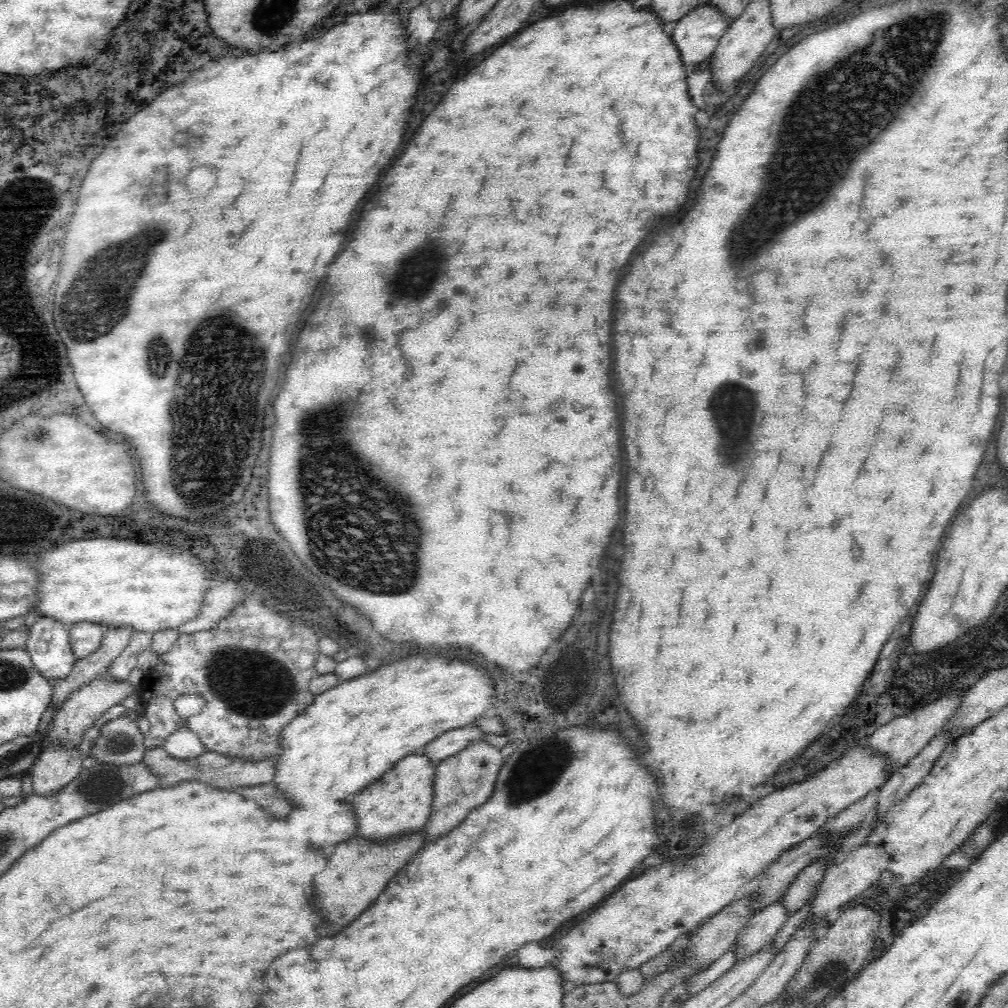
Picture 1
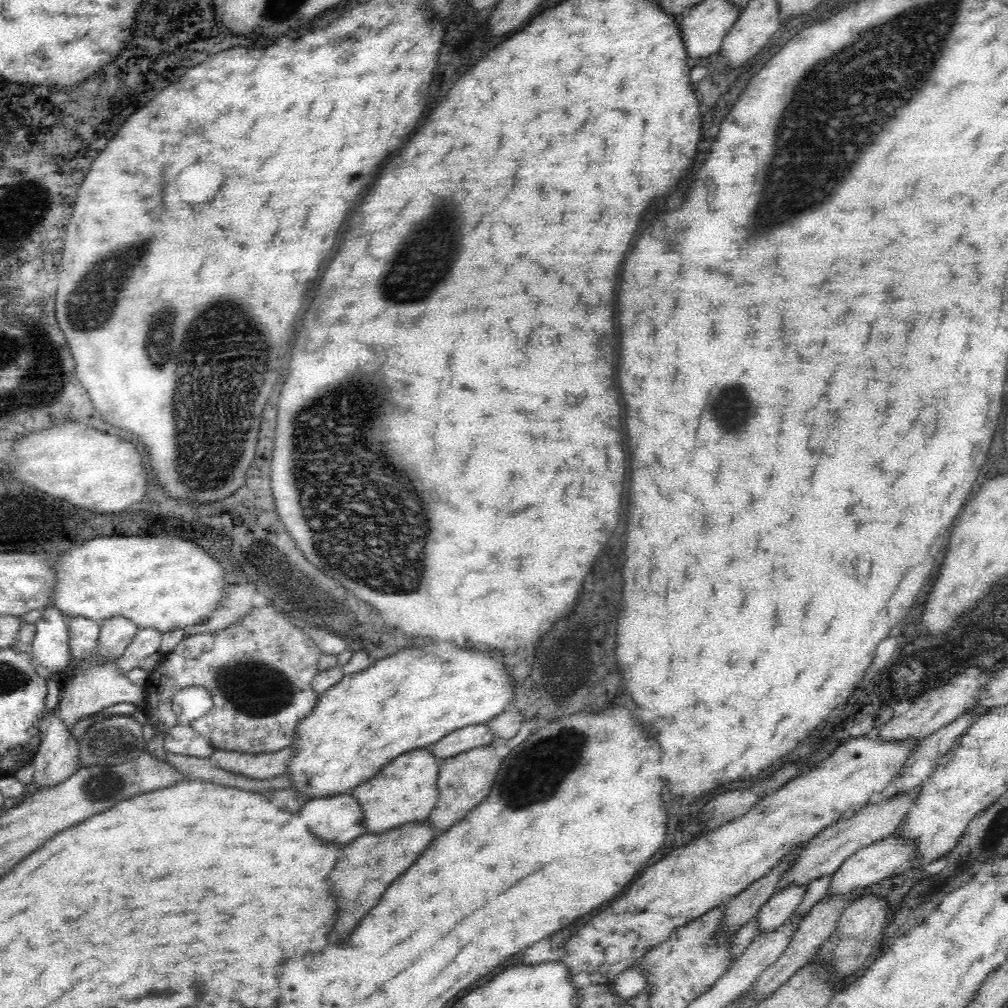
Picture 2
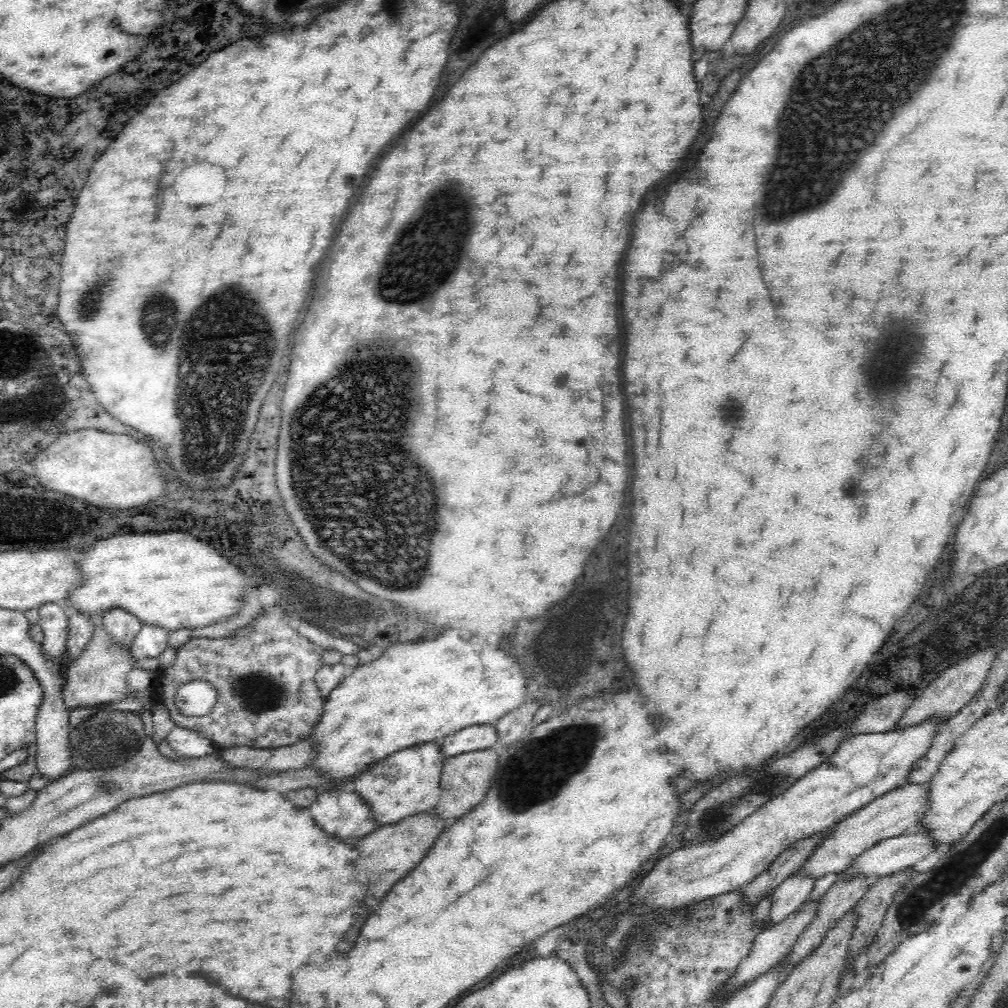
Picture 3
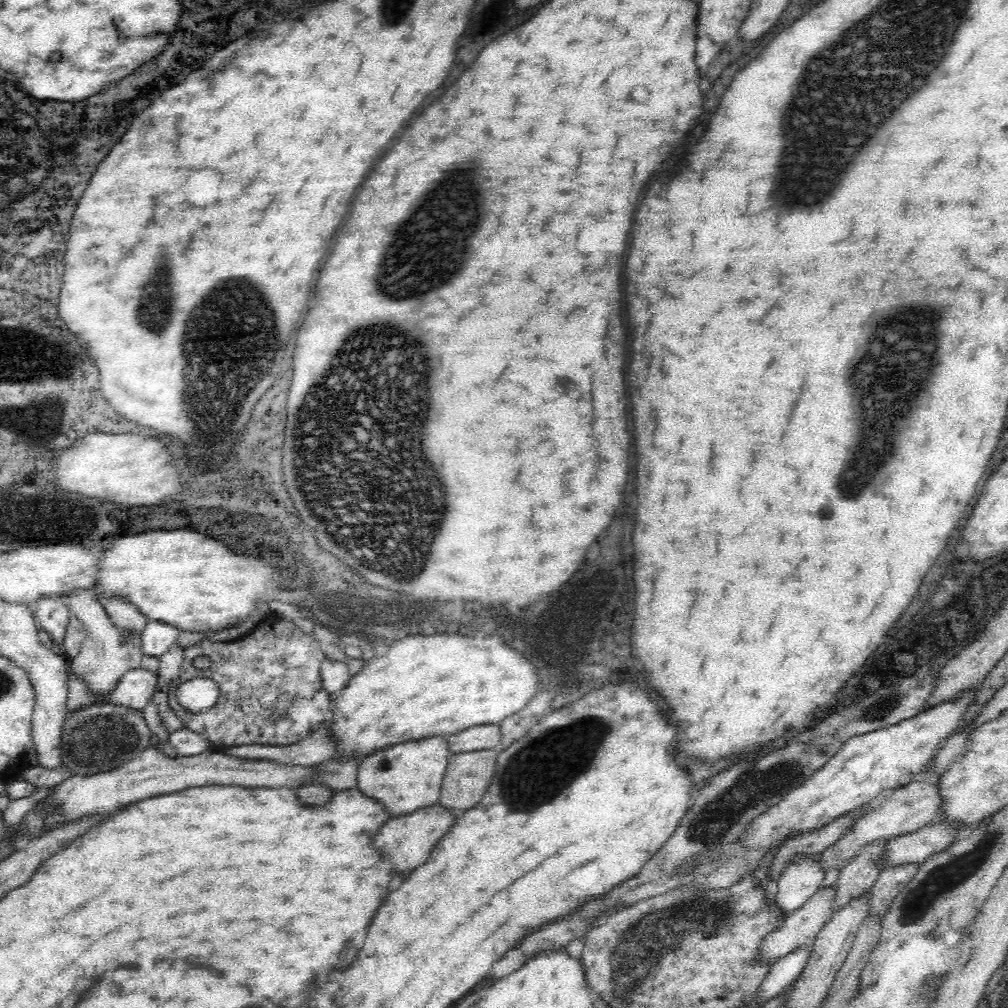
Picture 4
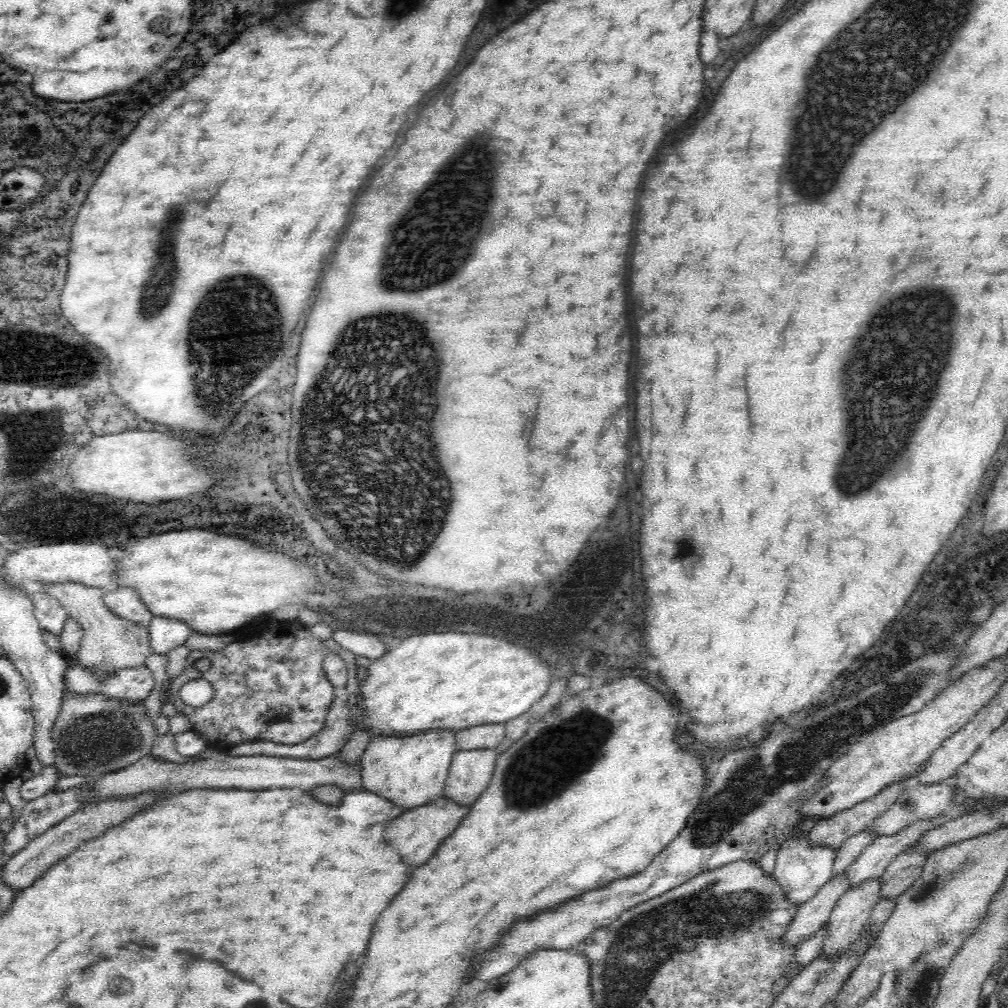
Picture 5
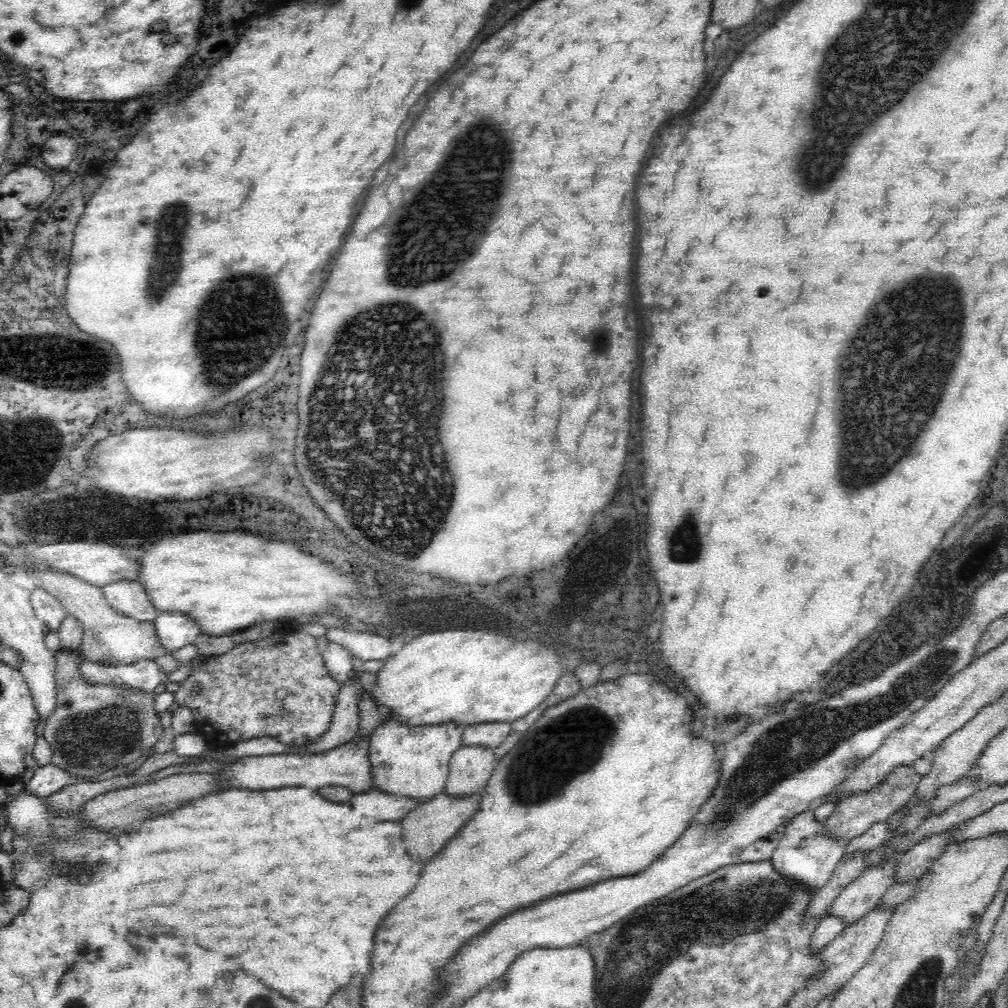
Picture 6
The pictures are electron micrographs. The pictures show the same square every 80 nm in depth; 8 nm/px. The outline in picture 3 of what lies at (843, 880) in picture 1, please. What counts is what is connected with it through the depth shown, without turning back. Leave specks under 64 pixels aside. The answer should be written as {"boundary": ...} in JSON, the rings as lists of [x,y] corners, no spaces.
{"boundary":[[[925,832],[889,838],[859,854],[838,877],[842,878],[845,873],[849,876],[863,874],[876,879],[878,876],[894,874],[902,868],[914,866],[916,862],[924,860],[934,849],[931,838]]]}

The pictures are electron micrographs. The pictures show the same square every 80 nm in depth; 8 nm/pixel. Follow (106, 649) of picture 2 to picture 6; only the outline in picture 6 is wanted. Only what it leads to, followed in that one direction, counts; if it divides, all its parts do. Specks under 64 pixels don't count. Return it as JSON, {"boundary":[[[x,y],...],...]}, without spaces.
{"boundary":[[[126,580],[110,582],[110,585],[102,588],[102,592],[108,604],[125,617],[146,622],[153,621],[159,613],[149,600],[144,586],[138,582]]]}

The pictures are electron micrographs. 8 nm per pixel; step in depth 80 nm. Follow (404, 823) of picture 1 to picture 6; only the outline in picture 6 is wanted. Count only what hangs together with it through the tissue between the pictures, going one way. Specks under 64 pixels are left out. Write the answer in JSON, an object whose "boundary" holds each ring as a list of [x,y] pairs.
{"boundary":[[[383,720],[374,728],[369,742],[373,788],[395,797],[410,797],[421,802],[444,792],[449,760],[461,747],[465,726],[455,722],[439,725],[410,726],[400,720]]]}

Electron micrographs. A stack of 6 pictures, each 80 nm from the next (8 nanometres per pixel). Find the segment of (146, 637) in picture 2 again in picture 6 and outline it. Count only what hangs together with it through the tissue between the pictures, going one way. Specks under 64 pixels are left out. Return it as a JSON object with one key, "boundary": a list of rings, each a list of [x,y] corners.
{"boundary":[[[158,613],[153,620],[159,643],[172,652],[180,650],[183,646],[195,644],[201,635],[201,630],[196,620],[187,614]]]}

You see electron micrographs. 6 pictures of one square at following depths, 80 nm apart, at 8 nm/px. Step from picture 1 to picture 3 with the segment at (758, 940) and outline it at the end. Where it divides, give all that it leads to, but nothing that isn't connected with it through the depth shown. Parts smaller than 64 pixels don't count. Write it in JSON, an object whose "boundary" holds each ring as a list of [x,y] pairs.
{"boundary":[[[799,871],[792,872],[773,890],[769,922],[778,924],[796,912],[808,900],[816,879]]]}

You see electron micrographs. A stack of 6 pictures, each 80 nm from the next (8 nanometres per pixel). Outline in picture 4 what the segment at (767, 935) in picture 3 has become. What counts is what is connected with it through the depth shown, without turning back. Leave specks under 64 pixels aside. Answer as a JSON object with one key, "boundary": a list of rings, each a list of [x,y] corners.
{"boundary":[[[835,885],[821,886],[812,898],[809,898],[804,906],[791,912],[780,925],[778,930],[772,931],[768,936],[763,938],[761,947],[759,948],[759,958],[770,962],[770,960],[778,960],[790,952],[794,952],[800,946],[810,945],[815,942],[815,936],[822,930],[825,922],[830,920],[833,914],[833,902],[836,898]]]}

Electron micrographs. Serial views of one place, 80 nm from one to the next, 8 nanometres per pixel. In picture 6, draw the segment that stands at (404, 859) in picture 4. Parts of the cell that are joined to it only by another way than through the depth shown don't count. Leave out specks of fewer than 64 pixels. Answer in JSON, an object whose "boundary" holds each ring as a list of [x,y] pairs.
{"boundary":[[[484,788],[467,797],[452,797],[446,792],[442,792],[405,814],[401,818],[400,824],[404,828],[404,842],[406,842],[408,852],[416,854],[420,860],[436,856],[444,848],[442,844],[448,842],[452,838],[452,834],[456,830],[460,830],[460,826],[464,826],[464,822],[469,821],[468,818],[472,818],[472,814],[476,814],[481,796],[484,796],[483,790]]]}

